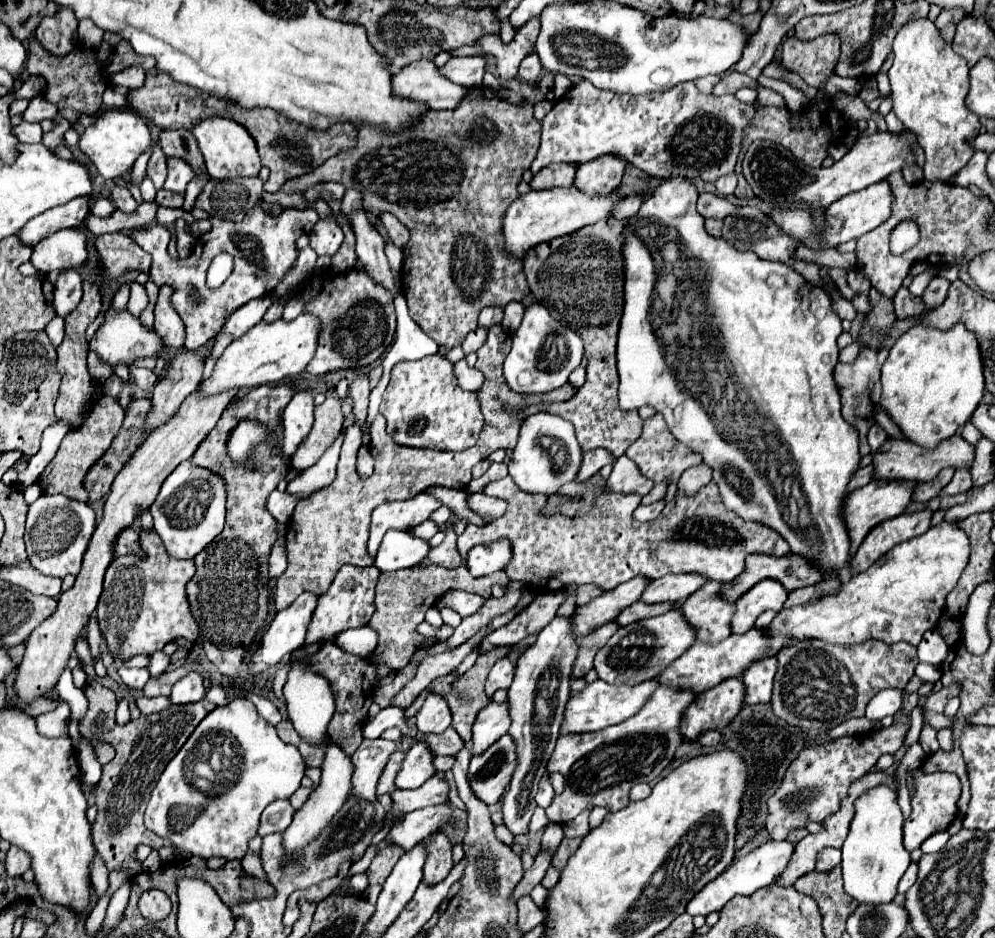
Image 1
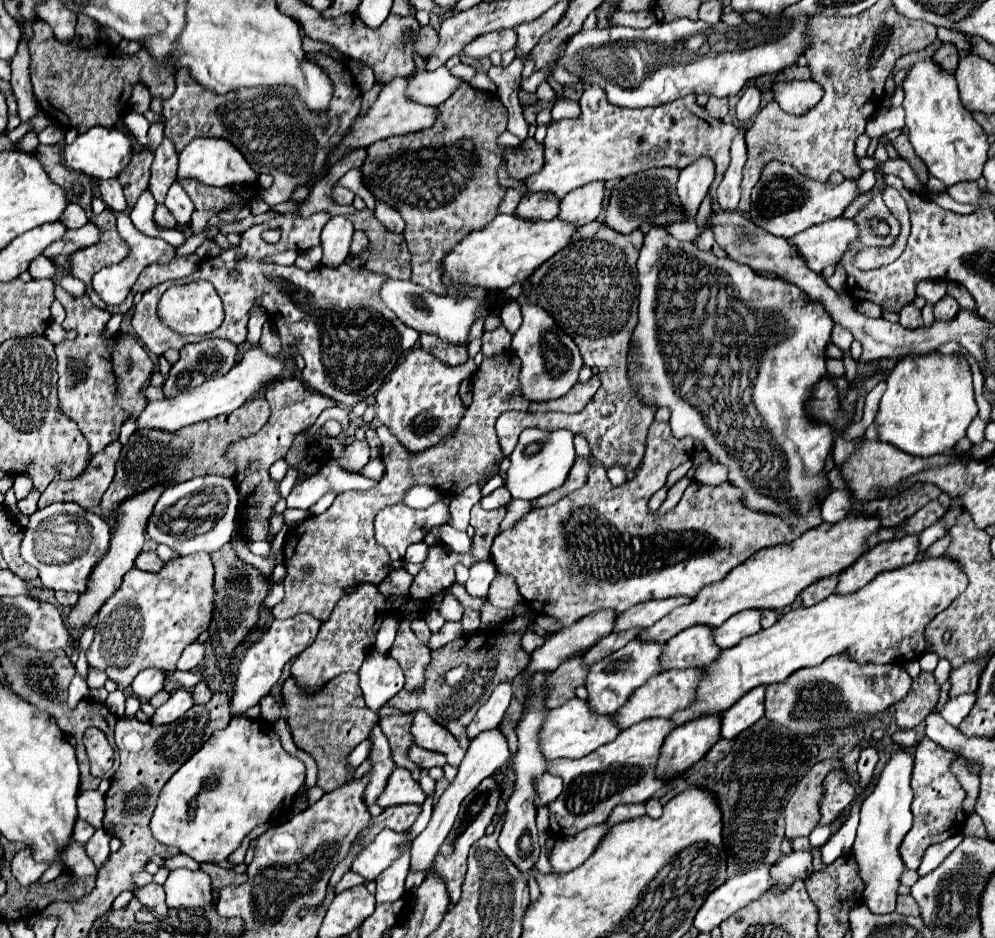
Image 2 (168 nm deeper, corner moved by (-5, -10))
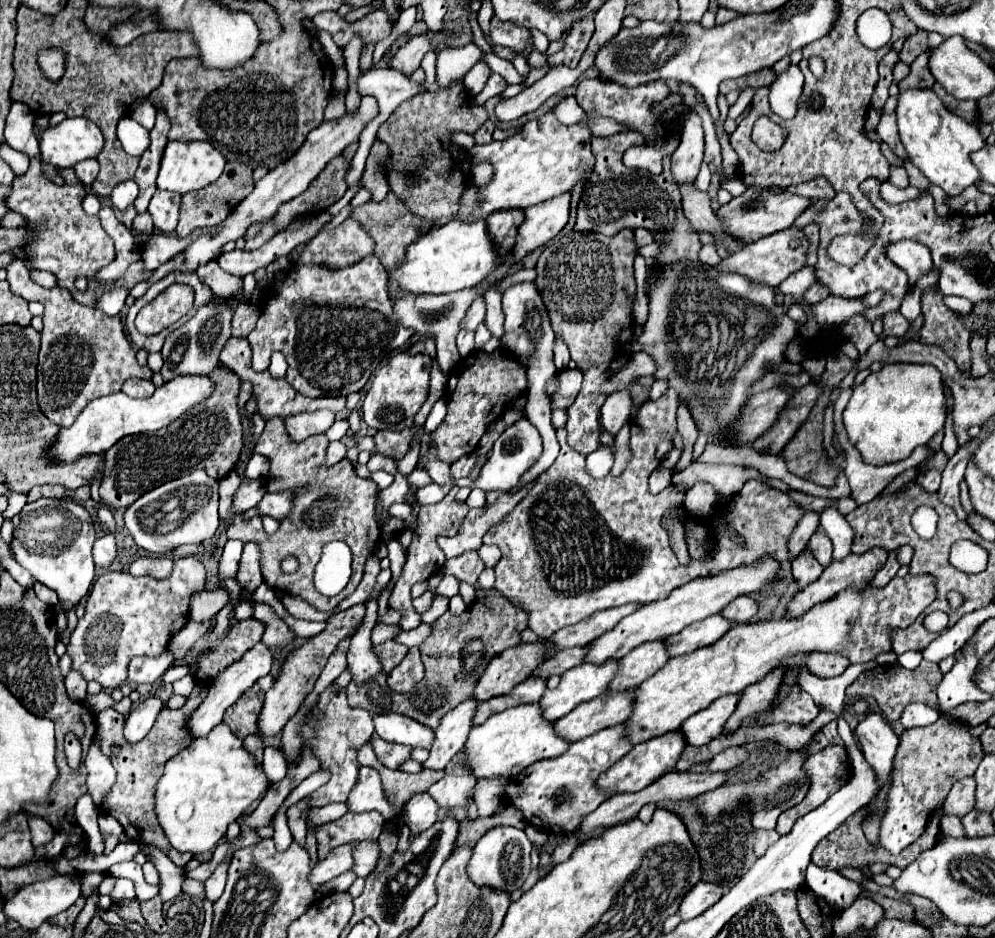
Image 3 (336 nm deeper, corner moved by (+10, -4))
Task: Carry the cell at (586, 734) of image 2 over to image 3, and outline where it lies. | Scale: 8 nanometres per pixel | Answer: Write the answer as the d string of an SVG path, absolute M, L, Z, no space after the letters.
M538 702L514 706L504 712L498 712L490 716L484 724L474 726L466 744L464 754L468 766L476 778L492 778L492 776L516 776L526 766L530 766L536 760L544 758L556 758L568 750L570 742L562 742L562 738L556 734L554 722L546 720L540 712Z

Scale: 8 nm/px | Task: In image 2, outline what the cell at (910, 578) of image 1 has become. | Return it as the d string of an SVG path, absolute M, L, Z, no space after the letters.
M943 556L939 558L923 558L917 560L909 566L891 570L891 572L881 572L875 580L865 584L859 592L847 594L847 596L829 596L827 600L821 600L815 606L809 608L795 608L787 614L783 614L771 628L759 630L753 636L743 638L737 646L727 648L719 652L719 656L703 668L703 674L695 690L695 700L691 706L685 710L679 710L671 716L671 722L675 726L683 726L697 716L713 716L721 714L727 708L731 708L741 696L745 696L749 690L757 686L767 686L767 684L779 684L787 680L795 670L805 668L805 666L817 666L829 656L837 654L849 654L857 664L905 664L919 660L925 650L925 626L939 614L943 612L967 586L967 576L963 576L961 568L953 560L947 560Z

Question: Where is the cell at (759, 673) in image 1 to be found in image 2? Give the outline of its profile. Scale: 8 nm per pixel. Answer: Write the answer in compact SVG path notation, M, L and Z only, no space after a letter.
M755 688L721 714L721 738L735 740L745 728L751 728L763 716L763 696L765 688Z

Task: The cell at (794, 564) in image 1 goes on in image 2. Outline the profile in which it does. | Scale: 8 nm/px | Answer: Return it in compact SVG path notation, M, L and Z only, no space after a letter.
M847 516L839 524L827 524L823 522L819 528L807 530L797 540L789 544L777 544L771 548L763 548L755 552L749 560L735 566L723 580L705 586L699 590L699 594L685 606L675 608L671 614L667 614L663 620L655 622L651 628L645 628L637 634L637 640L643 642L659 642L665 644L669 638L679 634L685 628L705 624L709 628L721 626L727 618L741 610L759 608L759 610L779 610L785 606L791 606L809 584L823 576L837 576L847 566L851 566L863 552L867 536L877 532L879 520L877 518L857 518Z

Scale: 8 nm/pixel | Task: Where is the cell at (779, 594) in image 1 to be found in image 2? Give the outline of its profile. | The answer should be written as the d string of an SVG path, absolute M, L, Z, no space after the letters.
M743 610L735 616L731 616L729 620L725 620L723 626L713 630L713 638L715 644L719 648L731 648L735 644L739 644L743 638L755 634L761 630L761 610Z

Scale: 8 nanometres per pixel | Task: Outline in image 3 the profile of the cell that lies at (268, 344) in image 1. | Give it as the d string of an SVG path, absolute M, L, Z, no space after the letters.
M176 376L174 380L156 388L156 392L144 400L130 398L124 392L96 398L82 410L82 414L70 428L60 430L52 446L52 458L56 462L74 462L82 454L106 452L112 444L116 444L124 436L160 430L174 422L176 418L180 418L182 414L186 414L192 406L206 402L208 396L212 396L212 390L214 382L208 376Z

